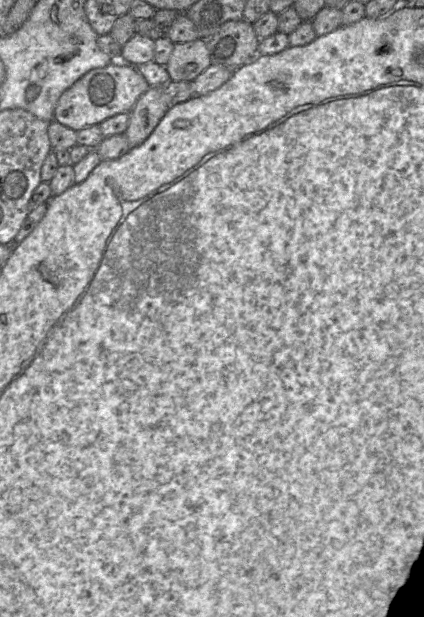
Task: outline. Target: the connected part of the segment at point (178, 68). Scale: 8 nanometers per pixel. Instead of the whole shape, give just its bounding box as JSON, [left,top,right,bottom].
[165,39,211,81]

